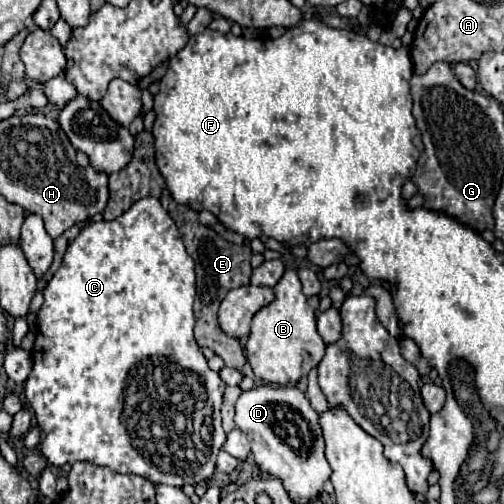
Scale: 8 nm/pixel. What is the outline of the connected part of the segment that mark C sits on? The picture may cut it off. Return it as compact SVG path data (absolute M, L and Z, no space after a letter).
M141 198L137 200L125 214L115 218L113 222L95 222L89 224L81 234L67 246L61 268L55 272L51 282L43 290L43 304L39 308L39 334L33 348L33 372L25 384L25 396L35 412L39 428L43 430L41 454L53 466L75 464L75 462L91 462L95 466L107 466L119 474L139 474L155 484L169 486L185 486L185 484L201 484L209 480L215 472L215 458L225 444L225 432L221 428L221 378L207 366L205 356L201 354L194 338L195 316L193 303L195 300L195 263L187 254L183 240L177 232L177 226L169 212L161 206L157 198Z

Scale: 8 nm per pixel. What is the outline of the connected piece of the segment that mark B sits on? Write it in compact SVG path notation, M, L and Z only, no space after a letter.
M285 270L283 278L277 282L275 300L261 308L253 322L251 334L247 340L247 362L251 364L257 378L265 384L279 384L279 386L293 386L301 382L303 374L307 376L311 368L315 368L323 354L325 344L317 332L317 318L313 308L309 308L305 294L301 292L301 282L295 270Z

